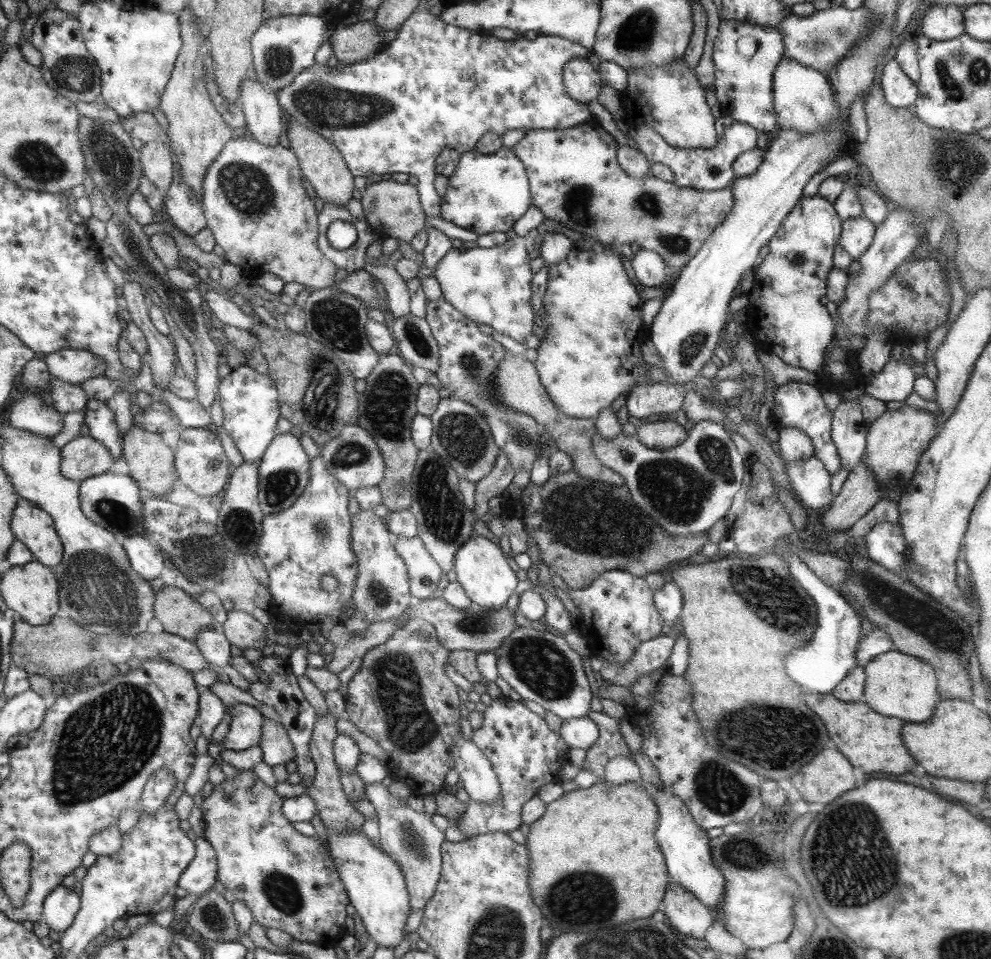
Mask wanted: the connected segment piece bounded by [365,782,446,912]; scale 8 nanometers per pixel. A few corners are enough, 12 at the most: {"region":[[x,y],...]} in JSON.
{"region":[[365,784],[410,912],[434,896],[446,836],[431,814]]}

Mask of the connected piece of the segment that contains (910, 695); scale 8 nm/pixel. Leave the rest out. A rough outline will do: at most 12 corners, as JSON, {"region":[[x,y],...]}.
{"region":[[900,651],[864,667],[863,702],[881,716],[926,722],[934,667]]}

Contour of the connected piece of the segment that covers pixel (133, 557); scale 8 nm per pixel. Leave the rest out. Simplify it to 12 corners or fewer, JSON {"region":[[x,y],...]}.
{"region":[[145,536],[123,538],[130,564],[145,580],[164,570],[165,554]]}

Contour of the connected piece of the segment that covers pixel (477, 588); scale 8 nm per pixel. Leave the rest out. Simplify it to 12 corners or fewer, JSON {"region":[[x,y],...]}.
{"region":[[473,533],[456,555],[472,603],[499,610],[518,584],[502,550]]}

